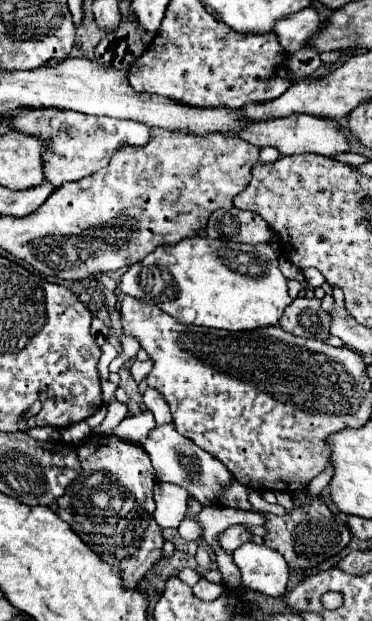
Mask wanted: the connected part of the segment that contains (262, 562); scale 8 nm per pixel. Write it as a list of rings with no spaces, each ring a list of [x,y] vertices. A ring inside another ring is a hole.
[[[244,543],[233,552],[232,558],[242,573],[244,587],[270,597],[286,593],[290,573],[280,553],[256,543]]]

